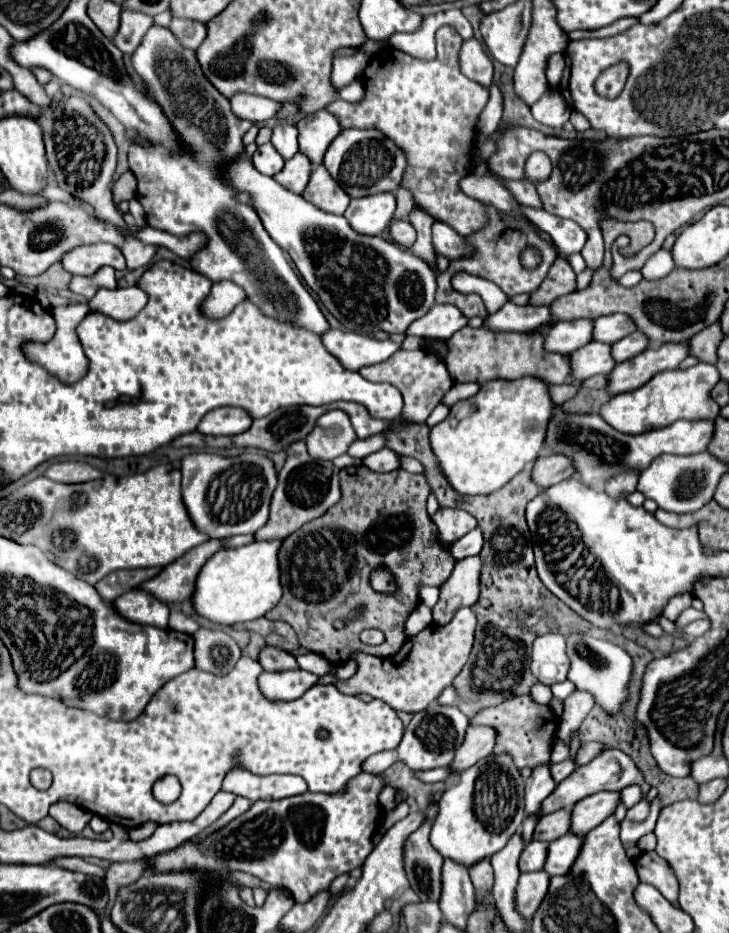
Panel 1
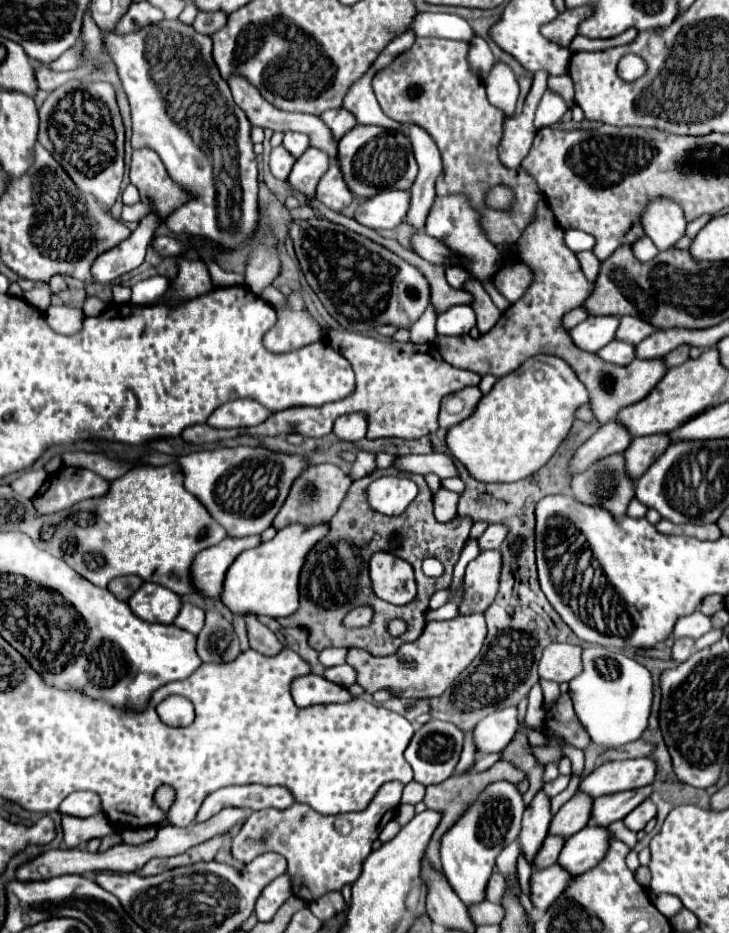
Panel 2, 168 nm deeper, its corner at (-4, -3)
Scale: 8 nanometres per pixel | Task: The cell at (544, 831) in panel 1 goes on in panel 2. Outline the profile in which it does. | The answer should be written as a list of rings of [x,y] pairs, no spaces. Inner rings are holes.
[[[575,793],[553,817],[549,835],[559,835],[559,837],[571,837],[577,831],[581,831],[589,823],[589,811],[591,811],[593,799],[585,793]]]

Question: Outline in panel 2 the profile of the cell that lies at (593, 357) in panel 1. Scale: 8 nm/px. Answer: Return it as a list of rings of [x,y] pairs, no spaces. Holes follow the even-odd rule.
[[[611,341],[607,343],[607,347],[599,349],[597,355],[605,361],[605,363],[615,363],[615,365],[629,365],[635,355],[633,355],[633,345],[629,343],[621,343],[621,341]]]

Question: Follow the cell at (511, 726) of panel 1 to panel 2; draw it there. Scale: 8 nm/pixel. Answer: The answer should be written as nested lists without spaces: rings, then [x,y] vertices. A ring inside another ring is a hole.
[[[519,729],[513,737],[513,741],[501,751],[501,759],[509,761],[511,765],[515,765],[519,771],[523,771],[529,779],[529,789],[523,794],[525,808],[533,799],[533,795],[543,787],[543,773],[545,767],[537,761],[537,757],[533,755],[533,749],[529,745],[527,733],[523,729]]]

